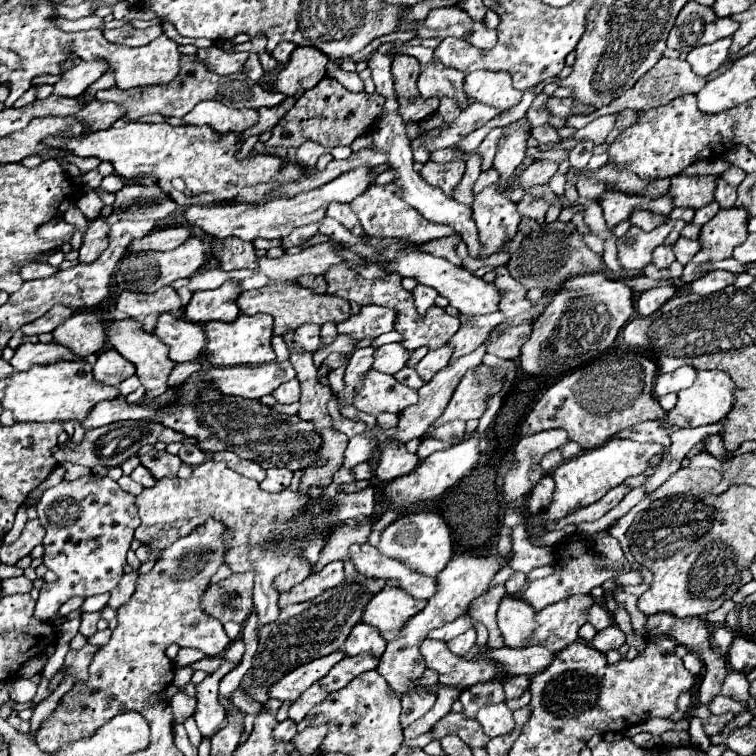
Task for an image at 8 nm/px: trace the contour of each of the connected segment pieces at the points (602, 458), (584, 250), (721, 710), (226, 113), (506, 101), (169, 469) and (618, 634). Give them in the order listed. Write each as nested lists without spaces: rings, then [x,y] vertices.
[[[611,440],[609,444],[595,448],[587,454],[581,454],[565,464],[561,464],[555,472],[553,472],[553,480],[555,480],[555,494],[553,494],[553,502],[547,510],[547,520],[559,520],[587,504],[593,504],[597,500],[601,500],[611,488],[619,486],[621,482],[625,482],[631,476],[643,474],[649,468],[649,462],[653,456],[657,456],[663,450],[661,444],[655,442],[633,442],[633,440]]]
[[[523,218],[519,224],[519,232],[513,236],[513,240],[507,240],[503,248],[509,254],[507,270],[515,280],[521,280],[527,290],[539,288],[543,292],[555,292],[565,284],[569,276],[603,270],[601,256],[593,252],[583,238],[585,234],[579,232],[573,222],[537,224],[535,220]]]
[[[717,696],[711,700],[709,704],[709,710],[711,714],[727,714],[727,712],[733,712],[733,714],[741,714],[745,712],[745,704],[733,700],[733,698],[727,698],[727,696]]]
[[[203,100],[183,118],[187,118],[183,120],[185,124],[207,124],[221,134],[225,132],[239,134],[257,122],[257,110],[247,110],[247,108],[237,110],[217,100]]]
[[[475,70],[465,74],[465,92],[475,102],[483,102],[499,110],[509,110],[523,96],[523,92],[513,88],[511,82],[513,80],[509,72]]]
[[[151,450],[149,454],[143,454],[139,456],[141,458],[141,464],[159,480],[159,478],[165,478],[165,476],[177,476],[177,470],[181,466],[181,460],[179,456],[173,456],[173,454],[167,454],[167,452],[157,452],[157,450]]]
[[[611,624],[609,628],[597,632],[597,636],[591,640],[591,646],[599,652],[607,652],[607,650],[617,650],[625,642],[627,642],[627,636],[615,624]]]

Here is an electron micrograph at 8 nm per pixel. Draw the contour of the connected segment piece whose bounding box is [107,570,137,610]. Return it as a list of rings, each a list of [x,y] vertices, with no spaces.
[[[133,570],[131,574],[125,574],[123,578],[121,578],[121,582],[117,584],[117,588],[113,588],[109,594],[109,602],[107,602],[107,606],[109,608],[113,608],[113,610],[117,610],[119,606],[123,606],[129,598],[131,598],[131,594],[135,592],[135,582],[137,582],[137,572]]]

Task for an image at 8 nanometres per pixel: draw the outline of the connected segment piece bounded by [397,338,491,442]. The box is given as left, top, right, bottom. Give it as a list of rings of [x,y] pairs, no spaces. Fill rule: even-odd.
[[[487,338],[485,344],[481,344],[481,346],[479,346],[477,350],[473,350],[471,354],[461,356],[461,358],[449,362],[445,368],[441,368],[441,372],[437,372],[437,376],[433,376],[431,382],[427,382],[423,388],[419,388],[419,402],[417,402],[415,406],[405,408],[405,410],[399,414],[399,432],[397,432],[397,438],[399,438],[401,442],[407,442],[407,440],[411,440],[411,438],[421,438],[423,432],[443,414],[447,402],[451,400],[453,388],[457,388],[461,376],[465,376],[465,372],[469,372],[469,370],[473,370],[473,368],[477,368],[477,366],[481,364],[481,358],[483,358],[485,352],[487,352],[489,340],[491,340],[491,338]]]

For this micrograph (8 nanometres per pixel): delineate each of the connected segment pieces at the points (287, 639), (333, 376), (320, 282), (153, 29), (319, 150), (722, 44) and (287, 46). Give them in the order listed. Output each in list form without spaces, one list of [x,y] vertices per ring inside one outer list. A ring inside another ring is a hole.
[[[359,574],[353,582],[341,582],[339,586],[323,592],[321,596],[317,596],[315,600],[309,600],[307,604],[301,602],[301,604],[291,604],[291,606],[283,608],[279,614],[279,620],[273,624],[265,624],[259,632],[259,648],[253,658],[253,666],[243,676],[243,682],[241,682],[245,692],[253,700],[265,702],[267,686],[281,680],[287,672],[291,672],[293,668],[297,668],[309,660],[323,658],[331,652],[341,650],[351,628],[361,620],[365,604],[385,584],[393,584],[393,582],[365,578]]]
[[[351,354],[345,356],[345,361],[343,365],[327,375],[329,387],[332,389],[333,393],[338,397],[338,391],[341,391],[344,388],[344,374],[349,363],[349,358]]]
[[[299,276],[297,282],[315,290],[315,292],[325,292],[327,290],[327,282],[325,282],[323,276]]]
[[[125,24],[125,26],[115,28],[115,30],[103,30],[103,36],[109,42],[123,44],[123,46],[145,46],[145,44],[149,44],[149,40],[155,40],[161,34],[163,34],[161,26],[149,26],[145,30],[137,30],[129,24]]]
[[[305,142],[303,146],[297,148],[295,162],[297,162],[299,166],[303,166],[303,168],[309,170],[309,168],[315,166],[317,158],[319,158],[323,152],[325,152],[325,148],[323,148],[321,144],[317,144],[317,142]]]
[[[723,38],[707,46],[697,46],[689,52],[687,62],[691,64],[695,74],[707,76],[729,58],[729,46],[731,46],[731,38]]]
[[[281,42],[277,44],[277,48],[271,52],[271,56],[277,60],[277,62],[287,62],[289,60],[289,54],[295,50],[295,44],[293,42]]]

